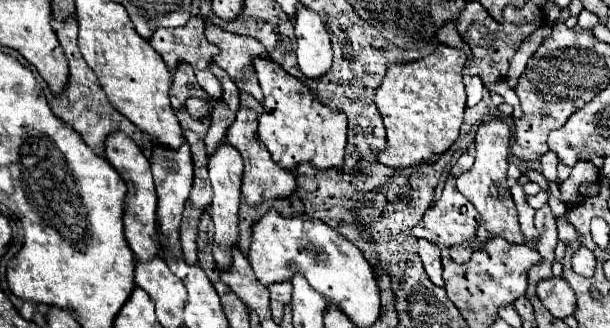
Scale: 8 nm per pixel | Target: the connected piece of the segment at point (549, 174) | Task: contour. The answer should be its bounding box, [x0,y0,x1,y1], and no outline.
[542,152,558,182]

